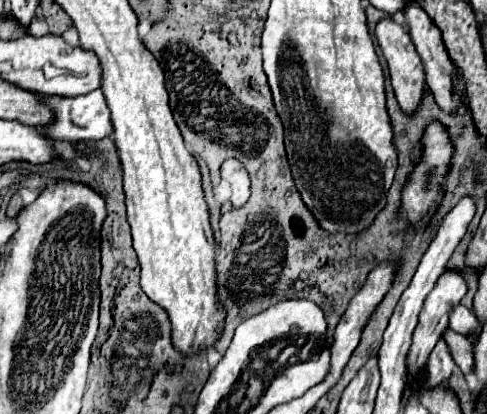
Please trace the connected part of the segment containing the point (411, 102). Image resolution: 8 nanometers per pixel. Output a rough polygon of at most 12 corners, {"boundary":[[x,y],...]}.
{"boundary":[[390,16],[376,24],[392,88],[406,114],[426,86],[412,38]]}

